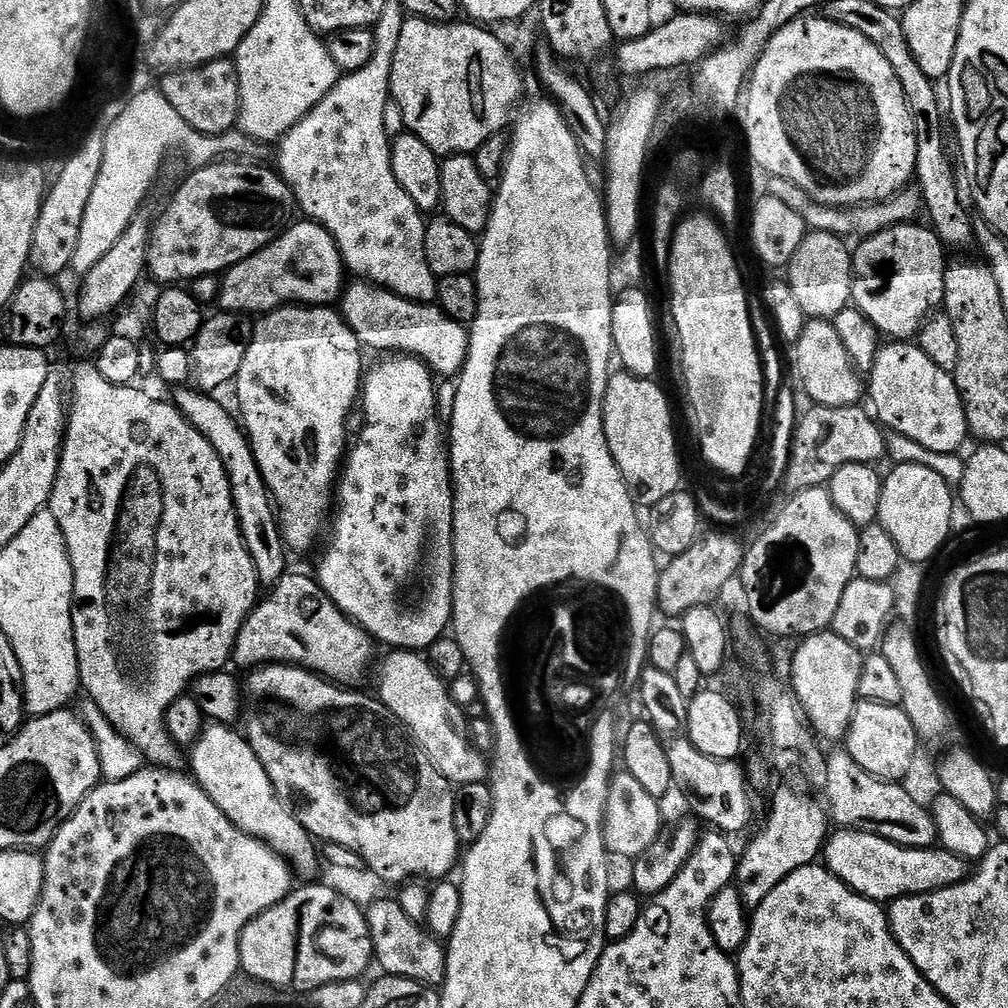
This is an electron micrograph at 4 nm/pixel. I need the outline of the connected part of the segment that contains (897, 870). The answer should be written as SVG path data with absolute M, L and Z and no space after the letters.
M840 828L829 835L822 849L822 864L829 872L833 872L847 888L853 888L859 896L877 902L891 902L903 896L917 896L927 892L937 892L960 884L970 875L969 861L950 854L945 848L907 848L901 844L890 842L878 834L860 832L857 828Z

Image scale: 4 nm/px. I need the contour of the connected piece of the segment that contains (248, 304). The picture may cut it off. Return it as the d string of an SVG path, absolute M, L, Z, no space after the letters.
M303 222L304 224L293 223L291 226L285 227L284 231L263 248L261 252L255 252L250 258L246 258L242 262L238 262L234 267L228 269L223 273L222 279L224 280L220 284L220 304L219 306L224 312L251 314L250 312L256 312L255 314L267 314L273 312L276 308L283 308L285 306L328 306L333 303L341 295L342 289L345 287L346 279L346 265L340 258L340 251L336 245L336 239L333 238L329 232L327 232L321 224L315 222Z

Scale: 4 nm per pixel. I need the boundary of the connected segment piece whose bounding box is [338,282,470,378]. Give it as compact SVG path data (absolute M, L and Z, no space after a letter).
M371 282L349 283L338 300L338 311L354 330L361 345L373 344L384 350L399 350L401 353L419 356L433 373L440 378L456 378L464 370L468 357L469 329L451 320L445 312L428 302L405 300L386 288Z

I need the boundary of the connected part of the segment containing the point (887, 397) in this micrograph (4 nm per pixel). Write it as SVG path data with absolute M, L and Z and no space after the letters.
M885 343L876 356L870 379L866 392L869 397L872 395L875 419L889 433L902 434L918 442L918 446L926 446L926 450L961 451L960 447L964 439L969 439L970 433L960 391L956 388L953 373L934 366L919 343Z

